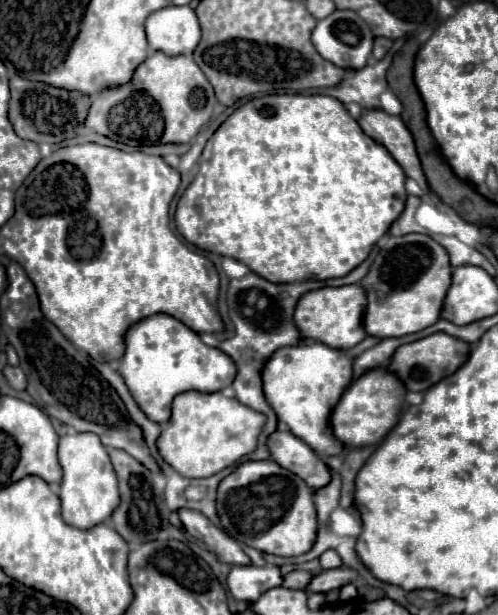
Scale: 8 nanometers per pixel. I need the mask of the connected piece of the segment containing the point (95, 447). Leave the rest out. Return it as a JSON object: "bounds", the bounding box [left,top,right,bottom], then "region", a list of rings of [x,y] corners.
{"bounds":[59,433,119,529],"region":[[[91,433],[63,435],[59,439],[59,465],[63,469],[59,499],[65,523],[77,529],[89,529],[97,523],[107,521],[119,503],[119,489],[109,455],[101,445],[101,441],[97,439],[97,435]]]}

